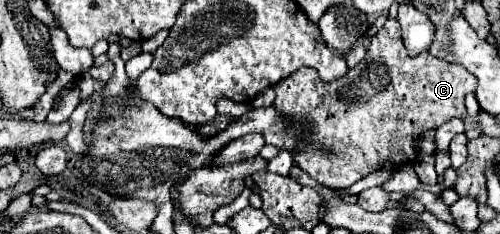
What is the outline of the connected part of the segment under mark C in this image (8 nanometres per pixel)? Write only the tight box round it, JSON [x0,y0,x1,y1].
[275,18,475,190]

